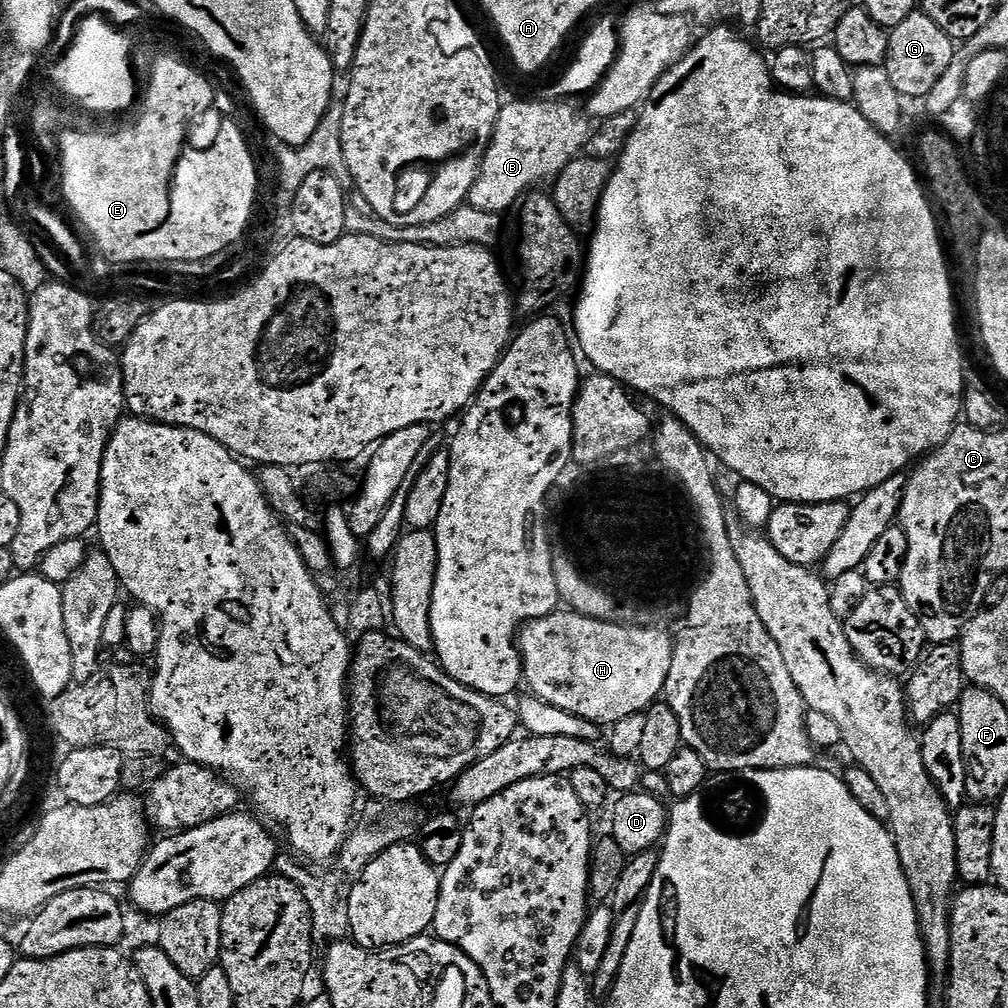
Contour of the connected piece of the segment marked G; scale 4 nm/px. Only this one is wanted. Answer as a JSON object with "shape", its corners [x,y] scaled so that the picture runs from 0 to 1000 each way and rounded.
{"shape":[[[915,10],[903,14],[896,22],[891,22],[889,28],[881,34],[881,58],[879,66],[883,73],[883,81],[887,81],[887,89],[891,89],[894,96],[910,95],[916,97],[927,88],[935,73],[941,68],[942,60],[946,57],[949,45]]]}

